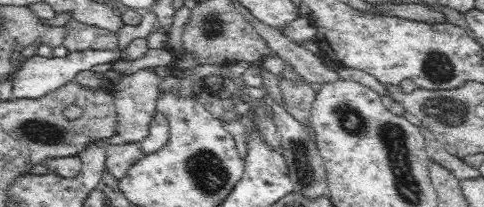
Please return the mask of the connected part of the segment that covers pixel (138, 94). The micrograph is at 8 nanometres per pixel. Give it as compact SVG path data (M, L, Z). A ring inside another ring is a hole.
M148 67L136 73L125 75L114 90L114 105L117 111L117 130L115 134L124 144L140 144L149 134L152 118L157 113L156 101L159 97L160 81L162 77Z

